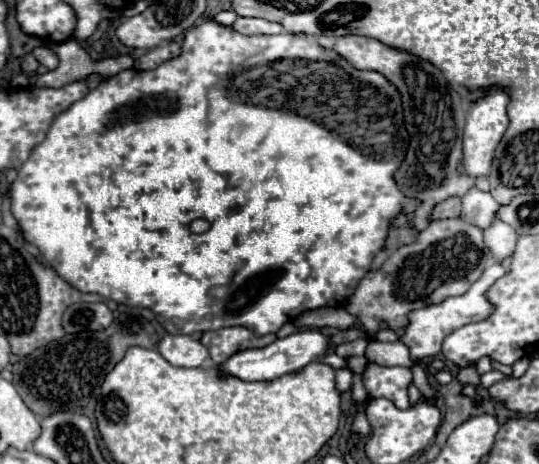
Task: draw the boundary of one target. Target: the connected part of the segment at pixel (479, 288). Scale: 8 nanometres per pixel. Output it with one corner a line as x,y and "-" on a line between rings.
493,263
493,265
489,265
489,267
483,271
483,275
471,285
471,289
469,289
465,295
449,297
449,299
445,299
445,301
439,303
439,305
429,305
429,307
425,307
425,309
415,309
413,313
409,313
409,315
407,315
407,321
409,321
409,323
405,325
403,335
399,337
399,341
409,347
411,359
413,359
415,363
419,363
419,361
437,357
437,355
441,353
441,343
443,343
443,339
445,339
451,331
455,331
455,329
459,329
459,327
463,327
463,325
467,325
467,323
475,323
475,321
485,319
485,317
491,313
491,305
489,305
489,301
485,299
485,291
487,291
499,277
503,277
503,275
505,275
505,267
503,267
501,263

